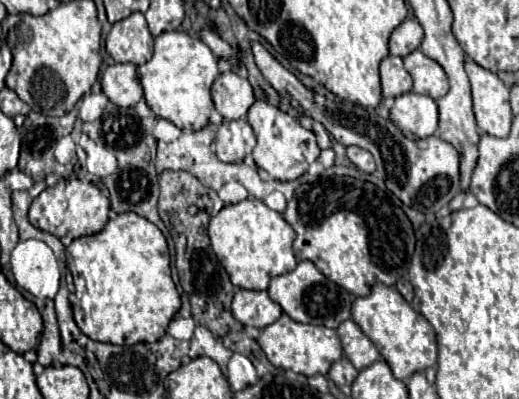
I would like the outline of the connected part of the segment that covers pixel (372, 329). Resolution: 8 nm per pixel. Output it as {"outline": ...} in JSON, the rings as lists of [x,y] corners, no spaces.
{"outline":[[[376,283],[368,297],[360,297],[352,305],[352,319],[374,343],[378,353],[388,361],[396,379],[404,381],[414,373],[422,373],[436,365],[436,335],[428,319],[416,313],[396,287]]]}

